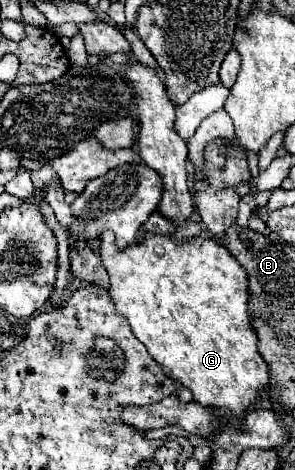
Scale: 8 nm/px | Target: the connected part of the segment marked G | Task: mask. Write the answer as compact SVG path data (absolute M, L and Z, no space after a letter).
M105 232L101 234L99 238L99 258L101 258L101 264L105 266L107 274L109 274L109 296L111 296L111 302L113 306L117 308L117 312L121 312L121 316L127 318L133 334L147 346L149 354L155 358L155 362L163 368L165 376L173 378L173 380L179 380L185 388L189 388L195 396L195 402L201 404L201 406L217 406L217 408L229 408L235 416L243 414L245 410L249 410L255 402L255 398L259 396L261 390L267 388L267 382L269 382L269 372L267 372L267 364L263 362L263 358L259 356L257 352L257 336L255 332L251 330L251 324L249 324L249 310L247 310L247 274L243 270L243 266L239 266L239 262L229 254L225 252L225 248L215 242L215 240L209 240L209 238L191 238L191 240L185 240L185 242L173 242L171 236L167 234L149 234L145 236L145 242L135 242L123 250L117 248L115 244L115 238L113 238L113 232Z

